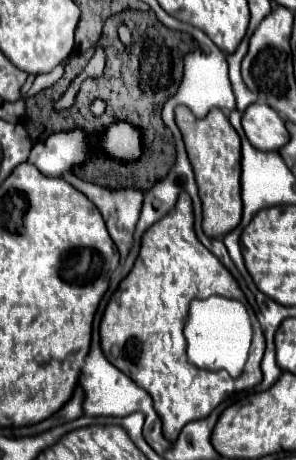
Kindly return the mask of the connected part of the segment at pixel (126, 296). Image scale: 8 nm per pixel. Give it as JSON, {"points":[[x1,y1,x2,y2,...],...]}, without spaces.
{"points":[[182,191,174,211,166,215,166,219,154,223,154,227,142,237,140,255,130,275,112,295,100,323,100,345,106,359,150,393,154,409,164,423,164,437,170,443,178,439,178,431,182,431,186,423,204,419,228,395,250,389,262,381,260,361,266,341,258,321,254,323,250,357,238,379,232,379,226,371,200,369,186,361,186,339,182,333,186,309,192,299,206,299,210,295,246,301,232,273,198,241,194,233,192,199]]}

